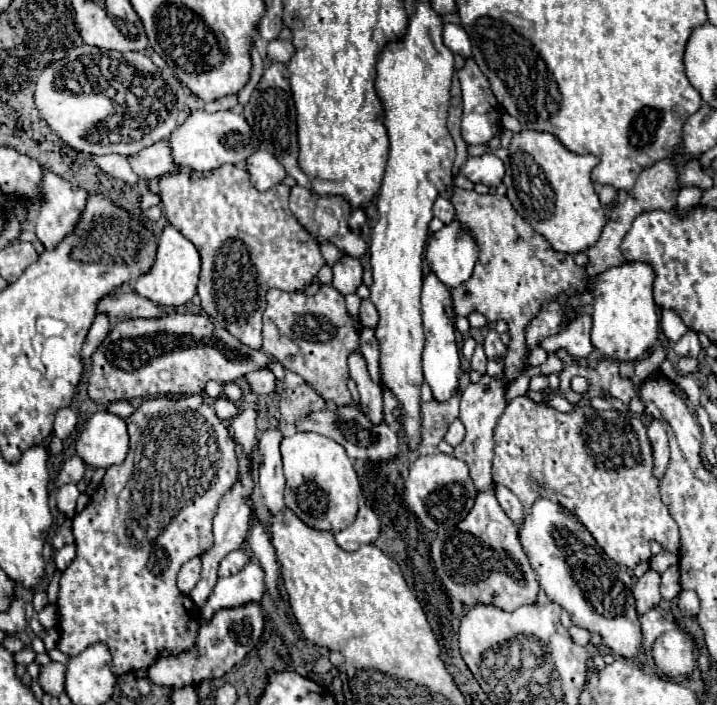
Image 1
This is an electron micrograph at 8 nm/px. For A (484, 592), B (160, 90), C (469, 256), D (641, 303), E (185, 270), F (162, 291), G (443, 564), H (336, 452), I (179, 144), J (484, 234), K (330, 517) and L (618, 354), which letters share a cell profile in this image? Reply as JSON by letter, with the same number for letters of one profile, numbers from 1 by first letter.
{"A":1,"B":2,"C":3,"D":4,"E":5,"F":5,"G":1,"H":6,"I":7,"J":8,"K":6,"L":4}

